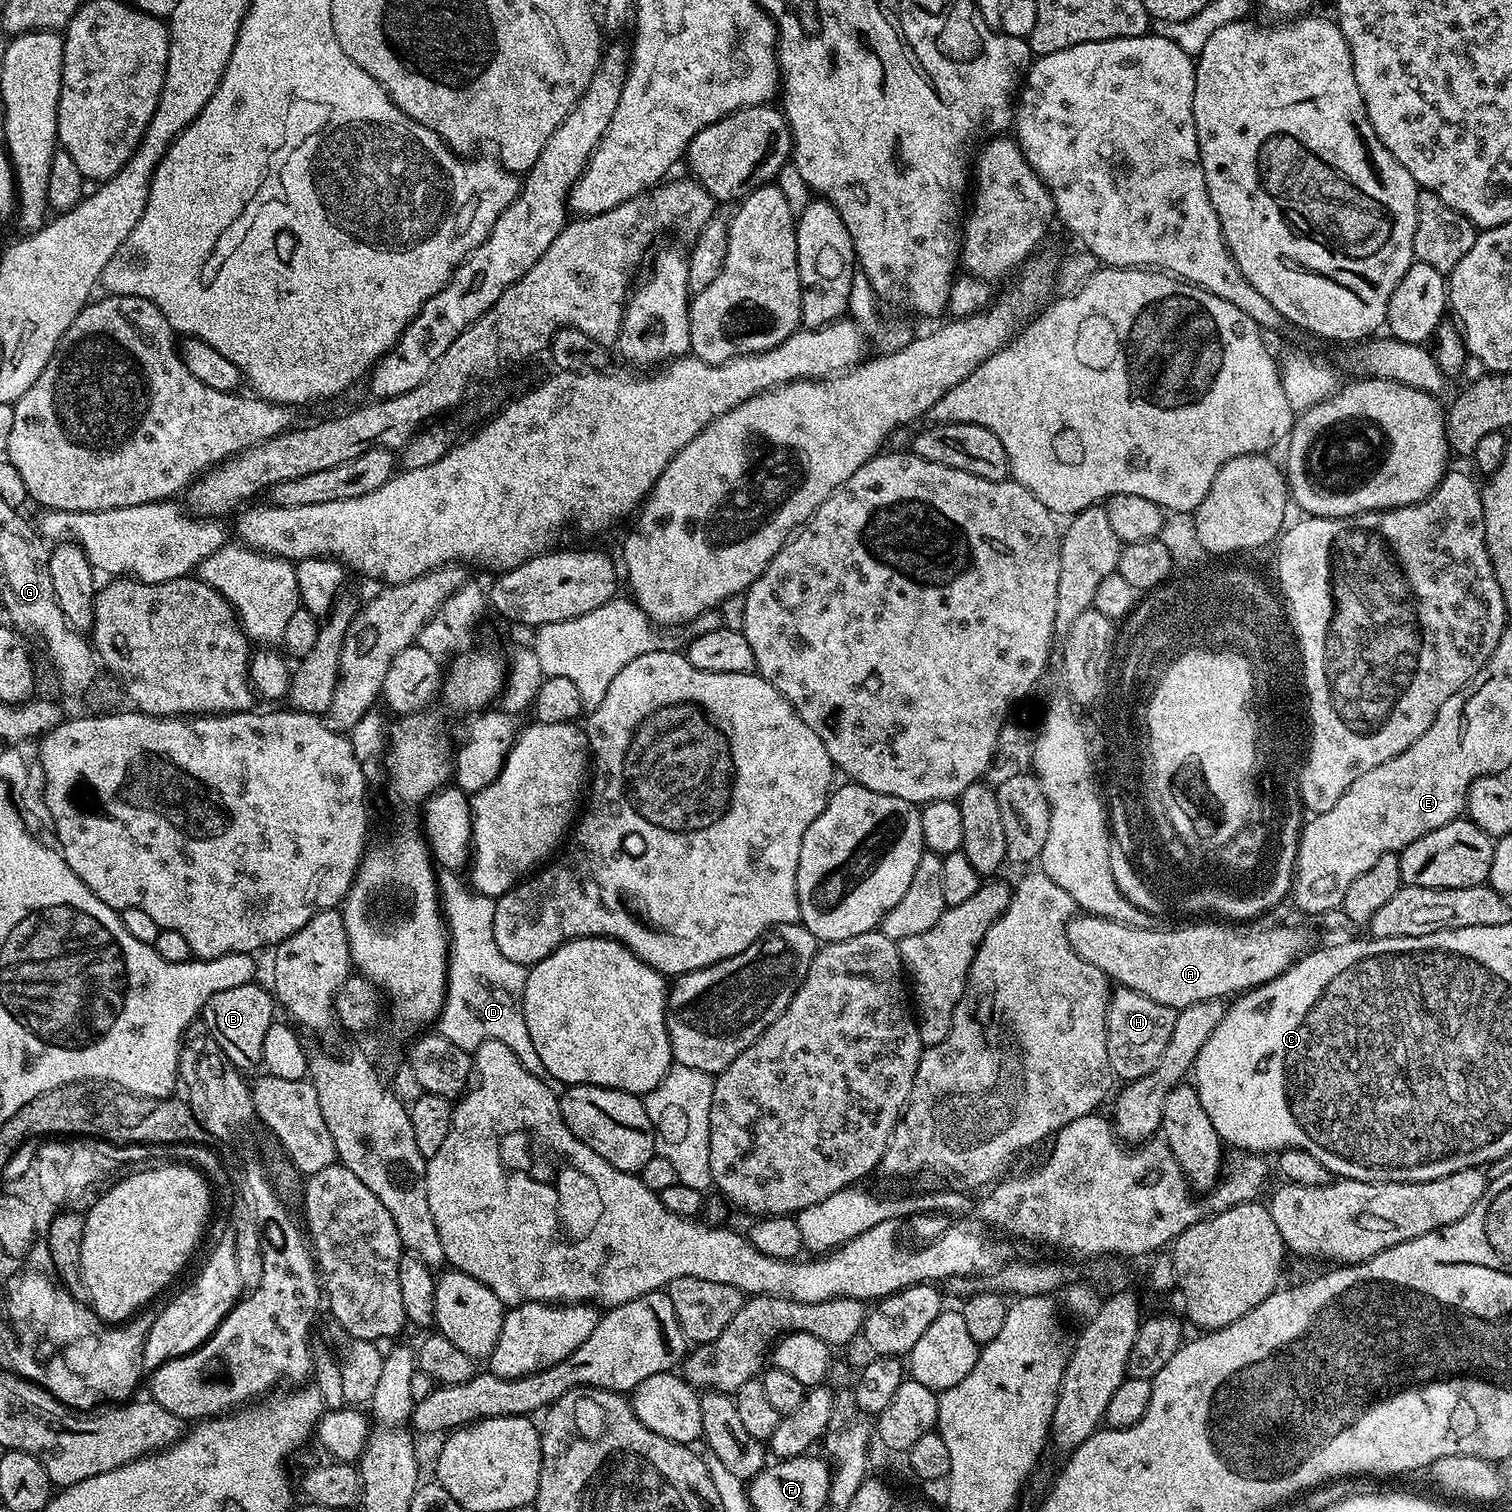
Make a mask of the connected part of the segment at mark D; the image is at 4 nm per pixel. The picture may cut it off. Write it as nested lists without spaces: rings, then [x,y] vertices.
[[[452,871],[448,876],[444,876],[444,888],[448,888],[448,907],[443,911],[446,927],[448,930],[448,983],[449,987],[444,989],[444,1005],[440,1008],[438,1017],[438,1035],[446,1038],[450,1042],[454,1042],[454,1046],[458,1046],[462,1050],[475,1053],[476,1047],[482,1042],[493,1040],[494,1042],[503,1042],[505,1046],[510,1046],[510,1050],[514,1050],[514,1054],[518,1054],[518,1062],[522,1062],[522,1066],[526,1066],[526,1070],[530,1070],[530,1074],[534,1074],[534,1078],[544,1080],[546,1087],[557,1094],[564,1091],[566,1085],[558,1078],[548,1075],[546,1066],[542,1066],[542,1058],[538,1058],[538,1050],[534,1050],[534,1042],[530,1042],[530,1030],[526,1030],[526,1018],[524,1017],[524,991],[526,990],[526,978],[528,977],[528,968],[518,962],[510,962],[510,958],[506,958],[506,954],[502,954],[502,950],[498,950],[498,942],[494,942],[494,910],[496,909],[496,900],[491,896],[483,896],[480,892],[466,886],[459,880],[459,875]]]

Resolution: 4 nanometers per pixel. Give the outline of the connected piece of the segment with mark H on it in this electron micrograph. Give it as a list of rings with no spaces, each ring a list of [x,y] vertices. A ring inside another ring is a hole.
[[[1117,987],[1111,993],[1107,1008],[1106,1050],[1107,1061],[1119,1081],[1127,1082],[1145,1076],[1156,1068],[1170,1034],[1174,1034],[1176,1013],[1177,1009],[1128,988]]]

